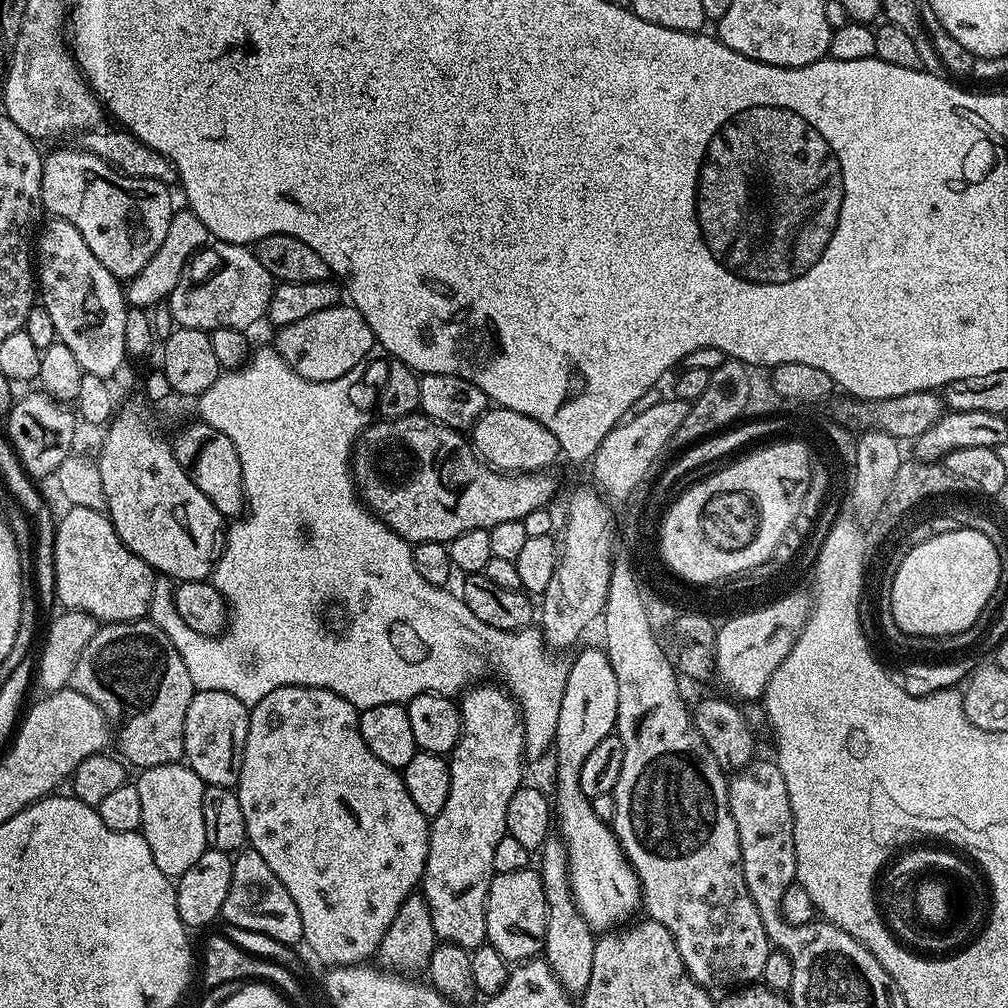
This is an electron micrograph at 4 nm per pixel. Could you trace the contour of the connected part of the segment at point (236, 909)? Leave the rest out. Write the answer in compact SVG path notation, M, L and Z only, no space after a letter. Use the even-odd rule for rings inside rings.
M250 846L235 853L230 874L230 890L226 890L226 902L220 911L222 920L236 928L245 928L248 932L261 932L280 944L300 944L304 939L302 914L294 906L294 898L278 882L274 870L266 866L266 858Z

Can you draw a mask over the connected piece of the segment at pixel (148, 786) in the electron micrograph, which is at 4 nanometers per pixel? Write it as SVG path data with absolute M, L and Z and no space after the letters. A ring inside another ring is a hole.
M184 762L146 768L137 776L140 777L135 777L134 783L142 802L140 832L150 846L150 854L154 854L158 870L170 878L179 878L208 848L206 822L202 818L205 782Z

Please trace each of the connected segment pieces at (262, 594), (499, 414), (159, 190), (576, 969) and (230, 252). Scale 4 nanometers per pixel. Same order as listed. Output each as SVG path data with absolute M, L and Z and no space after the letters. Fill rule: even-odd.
M268 346L268 348L260 348L256 353L249 355L247 359L243 361L239 366L231 369L221 371L220 376L216 381L209 386L205 392L198 398L198 404L200 404L200 416L199 419L203 423L214 426L214 430L218 430L222 434L226 434L226 438L230 438L230 442L234 442L234 450L238 450L238 462L242 466L242 482L244 483L244 503L246 505L246 511L235 521L236 524L228 532L228 541L223 541L222 551L219 553L218 559L215 561L210 577L210 582L214 587L220 591L220 597L224 599L226 605L226 627L223 629L222 634L205 634L194 630L190 626L186 626L186 622L182 622L182 618L175 612L172 607L171 595L166 594L164 596L163 588L165 581L157 578L154 582L154 591L152 591L152 607L150 609L150 619L153 624L157 624L162 630L162 634L166 634L166 638L170 638L170 642L174 642L174 650L178 650L178 658L182 658L182 663L186 666L187 672L190 674L190 682L192 683L193 689L205 692L206 690L222 690L226 694L234 694L234 698L238 698L244 704L249 706L262 702L262 698L266 694L270 694L274 690L279 688L285 688L286 686L306 686L307 688L321 688L322 690L330 690L334 694L338 694L342 698L346 698L346 702L350 702L354 705L357 710L363 710L365 708L373 708L374 706L382 706L383 704L402 704L407 705L409 700L418 695L419 692L438 692L442 696L455 697L457 694L463 693L465 689L469 687L477 679L476 675L483 670L488 664L488 659L492 659L498 667L504 671L503 683L506 685L509 692L512 693L515 701L520 706L520 718L524 721L524 754L529 761L536 760L544 751L549 751L550 745L553 743L556 735L556 723L558 722L558 710L562 706L562 694L564 693L564 681L561 673L556 673L556 668L552 665L552 660L548 657L549 649L546 647L546 641L543 632L540 631L539 627L529 626L527 628L519 628L517 632L503 632L497 628L491 628L486 626L486 622L481 620L472 619L472 615L466 611L464 601L459 595L456 596L452 592L448 592L447 587L439 588L434 586L430 582L426 582L426 578L422 578L422 574L418 574L418 566L414 566L414 558L412 557L413 545L409 544L408 541L402 539L393 528L389 528L367 504L364 503L363 499L358 498L358 489L354 479L354 449L364 431L368 427L370 420L369 417L364 417L364 412L359 408L358 405L352 401L352 384L356 384L364 376L365 369L363 367L355 368L347 372L342 378L337 380L331 380L330 382L314 382L313 380L307 380L298 375L293 368L286 361L284 361L279 354L276 353L275 347Z
M499 406L489 407L487 412L478 417L470 429L470 443L477 456L489 468L509 474L523 474L551 469L556 456L561 455L560 443L534 418L526 414L518 414L518 410L510 410Z
M60 148L44 156L40 199L43 211L49 217L70 222L110 274L130 278L153 258L170 227L174 205L169 185L123 176L101 156L76 148Z
M559 838L545 840L544 847L539 849L539 856L538 871L546 894L546 938L542 956L554 970L561 986L570 994L580 994L590 982L590 966L594 966L597 937L586 918L582 918L572 897L568 877L568 851L564 841Z
M216 240L192 256L183 270L177 286L168 296L166 306L177 327L202 329L207 332L228 328L244 332L267 315L272 289L275 285L276 282L272 275L266 270L266 266L262 266L262 262L258 262L256 253L251 247L231 244L225 240Z

